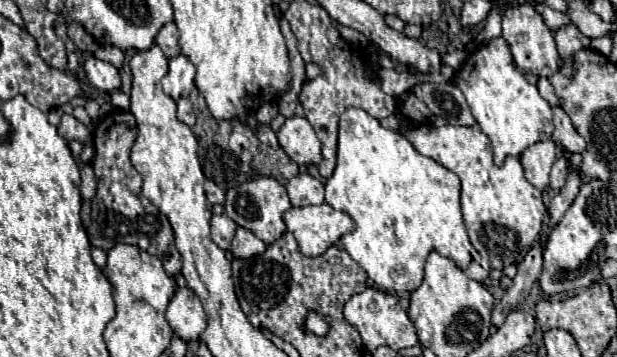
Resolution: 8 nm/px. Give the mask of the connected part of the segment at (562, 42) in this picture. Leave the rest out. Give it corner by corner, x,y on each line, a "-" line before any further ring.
574,24
568,26
560,26
554,30
554,40
558,44
558,54
560,54
560,72
568,78
574,76
574,54
578,50
590,48
590,38
584,36

